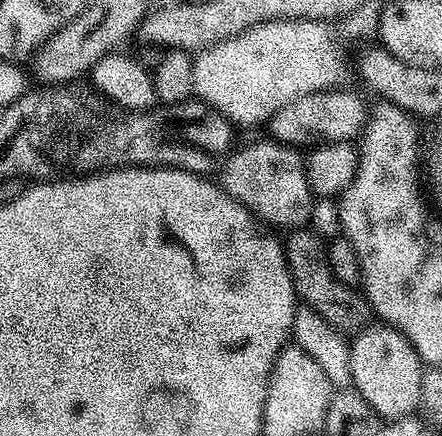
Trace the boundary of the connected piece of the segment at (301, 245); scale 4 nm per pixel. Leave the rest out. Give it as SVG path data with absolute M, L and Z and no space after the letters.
M306 227L293 230L284 241L295 296L339 333L356 335L369 326L372 319L371 307L355 286L344 285L332 275L331 267L326 261L325 242L322 243L319 237L310 231L312 230Z

